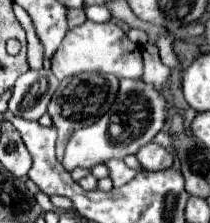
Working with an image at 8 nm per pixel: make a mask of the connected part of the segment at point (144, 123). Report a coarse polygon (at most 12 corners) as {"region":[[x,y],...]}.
{"region":[[121,78],[105,118],[77,130],[65,170],[93,168],[149,144],[167,100],[141,78]]}

